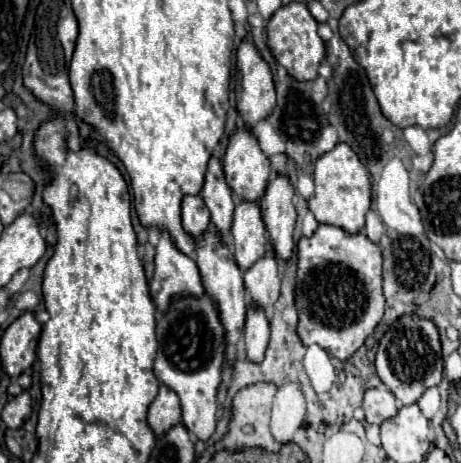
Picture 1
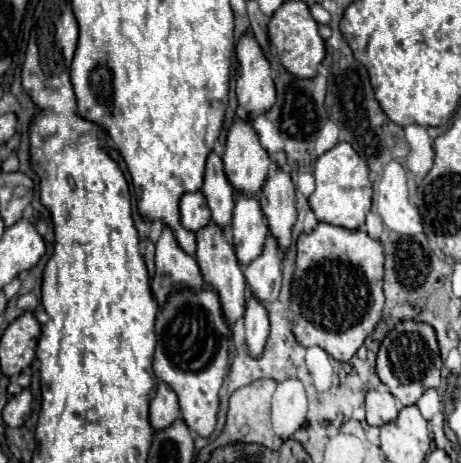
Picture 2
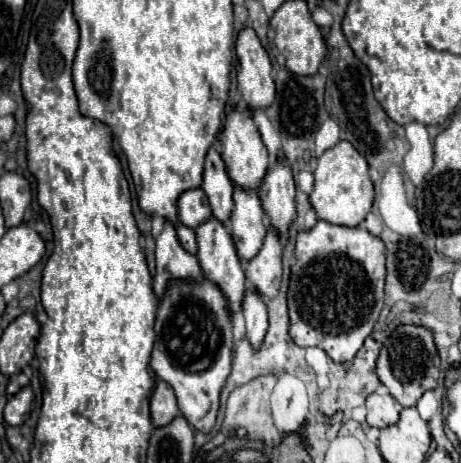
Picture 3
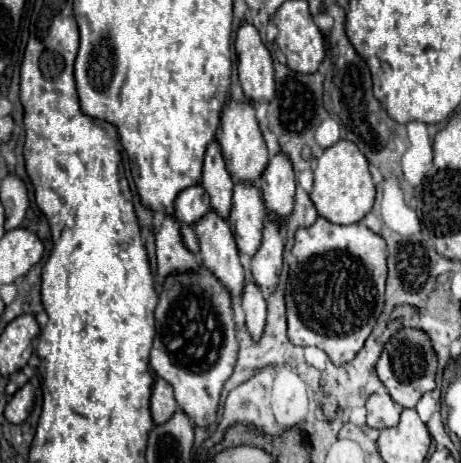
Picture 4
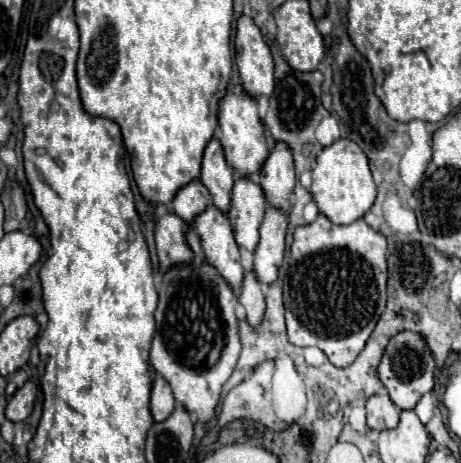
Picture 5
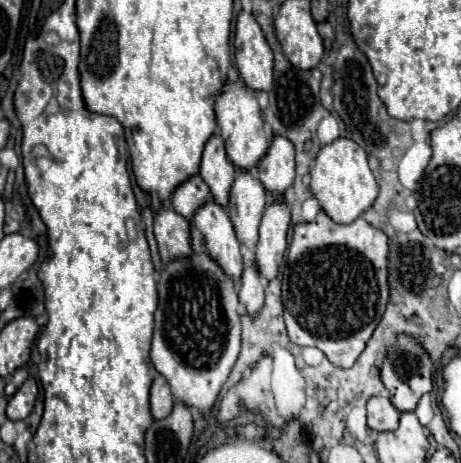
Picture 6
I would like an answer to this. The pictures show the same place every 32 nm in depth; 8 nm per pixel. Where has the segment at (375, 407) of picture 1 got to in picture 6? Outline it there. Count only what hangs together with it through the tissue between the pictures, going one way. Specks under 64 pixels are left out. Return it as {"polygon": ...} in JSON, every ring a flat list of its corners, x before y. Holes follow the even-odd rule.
{"polygon":[[372,396,368,400,368,426,376,432,386,432,386,430,396,430,398,428,398,418,400,410,384,396]]}

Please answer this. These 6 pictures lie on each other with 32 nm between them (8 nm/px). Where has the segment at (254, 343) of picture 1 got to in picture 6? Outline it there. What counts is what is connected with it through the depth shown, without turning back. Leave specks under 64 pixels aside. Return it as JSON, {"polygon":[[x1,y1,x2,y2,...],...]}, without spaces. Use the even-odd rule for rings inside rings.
{"polygon":[[250,266,244,270,240,286,238,286,238,298,246,306,248,316,252,316,252,318,256,318,264,306,264,286,266,286,266,282,260,280,256,266]]}

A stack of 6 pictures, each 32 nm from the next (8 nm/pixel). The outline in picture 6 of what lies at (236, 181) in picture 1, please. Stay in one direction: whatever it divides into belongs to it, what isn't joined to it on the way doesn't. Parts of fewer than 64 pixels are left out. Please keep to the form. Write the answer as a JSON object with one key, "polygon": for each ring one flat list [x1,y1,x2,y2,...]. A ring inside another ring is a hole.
{"polygon":[[240,80,224,84,224,88,216,100,216,120,218,120,220,136,224,138,224,144,226,144,228,160,238,170,250,172,252,168,256,168,268,150,268,136,264,132,264,120,260,114,256,92,248,92,248,88,244,88,244,84,240,84]]}

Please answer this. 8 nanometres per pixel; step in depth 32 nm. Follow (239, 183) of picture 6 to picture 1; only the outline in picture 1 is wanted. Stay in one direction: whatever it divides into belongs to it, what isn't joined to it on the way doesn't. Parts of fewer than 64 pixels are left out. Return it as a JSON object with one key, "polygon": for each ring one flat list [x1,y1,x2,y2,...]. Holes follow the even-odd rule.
{"polygon":[[240,202,234,210,232,222,232,254,240,270,248,270,266,254,268,236,264,236,264,222,260,220,258,204]]}

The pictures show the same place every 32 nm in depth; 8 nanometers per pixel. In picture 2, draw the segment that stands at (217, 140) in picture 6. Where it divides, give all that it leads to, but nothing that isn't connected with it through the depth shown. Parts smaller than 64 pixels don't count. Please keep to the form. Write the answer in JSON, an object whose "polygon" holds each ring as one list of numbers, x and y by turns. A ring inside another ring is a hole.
{"polygon":[[214,152,210,154,208,164,206,164,202,194,206,198,206,204,208,204,210,212,212,212,212,222,216,226,220,226,222,230,226,230,230,220,232,220,234,190,226,180,220,156,216,156]]}

